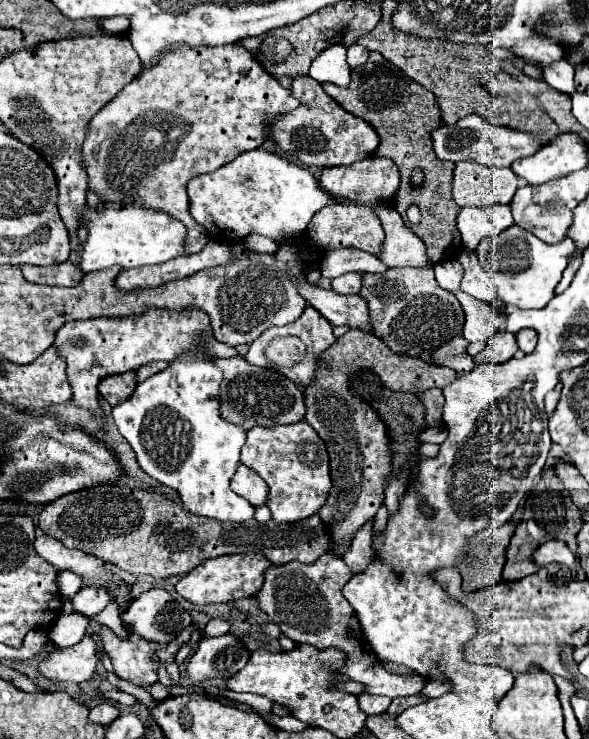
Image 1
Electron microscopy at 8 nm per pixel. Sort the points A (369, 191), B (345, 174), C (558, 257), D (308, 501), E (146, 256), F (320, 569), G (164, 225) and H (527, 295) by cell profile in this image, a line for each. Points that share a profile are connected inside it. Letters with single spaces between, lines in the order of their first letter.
A B
C H
D
E G
F

